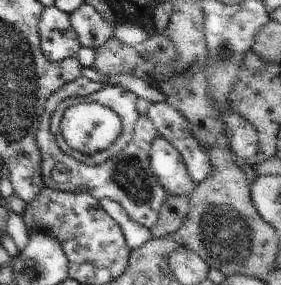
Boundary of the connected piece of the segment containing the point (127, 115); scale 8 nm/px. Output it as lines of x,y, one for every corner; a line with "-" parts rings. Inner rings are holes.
106,85
105,87
102,87
99,91
96,91
95,93
92,93
91,95
88,95
82,98
70,97
69,99
63,100
55,108
55,111
53,112
53,115
51,116
50,130
51,130
51,133
55,136
56,144
60,147
60,150
62,150
64,154
67,154
69,157
76,159
78,162
81,162
82,164
85,164
91,167
95,167
96,165
102,164
103,162
106,162
109,158
114,158
116,155
119,154
119,152
123,148
126,148
126,145
129,143
129,140
134,136
136,121
143,119
143,117
137,111
137,108
136,108
137,98
138,97
136,96
136,94
128,90
125,90
123,87
-
80,102
82,103
97,102
98,104
111,108
112,110
114,110
114,112
116,112
116,114
118,114
118,116
120,116
123,124
123,129
122,129
123,133
121,134
120,137
116,139
116,142
113,142
106,150
96,153
92,157
82,154
81,152
72,150
72,148
70,148
68,144
66,144
66,141
64,140
64,137
62,136
62,133
60,132
60,123
61,123
63,114
65,113
65,110
68,110
68,108
70,108
71,106
77,105

